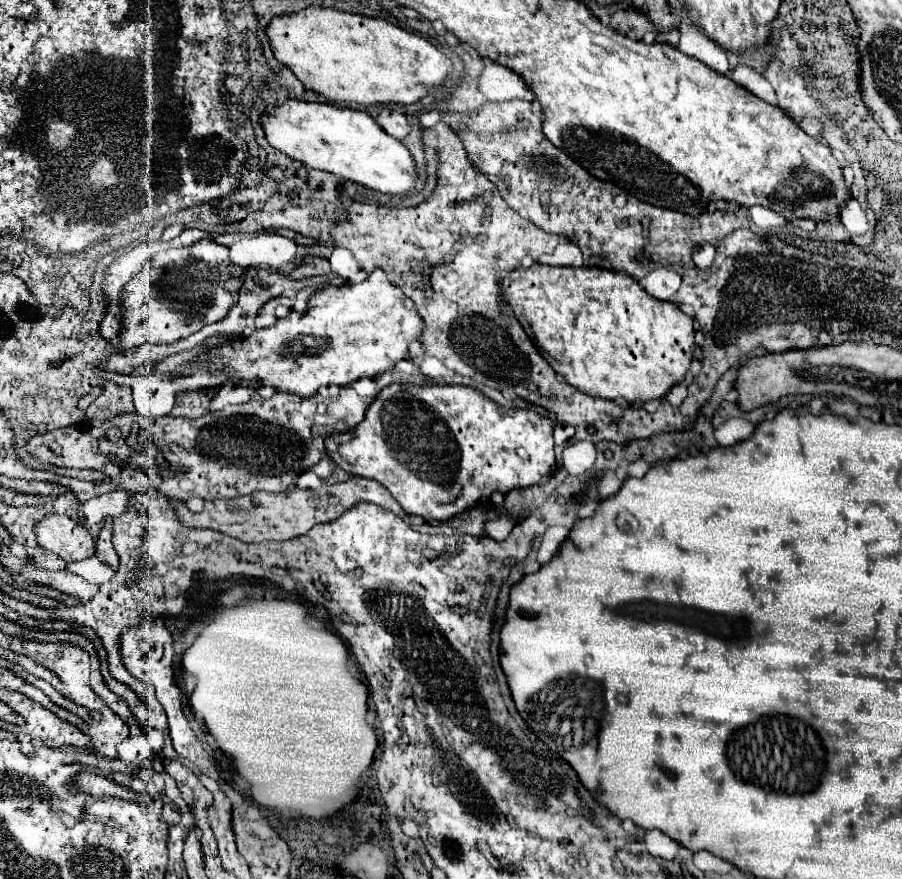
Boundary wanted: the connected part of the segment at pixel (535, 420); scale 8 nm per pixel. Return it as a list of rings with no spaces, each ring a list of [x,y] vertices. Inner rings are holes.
[[[393,383],[389,387],[385,387],[377,399],[369,405],[365,419],[351,431],[347,433],[333,433],[325,439],[325,449],[327,455],[331,457],[333,463],[337,463],[343,471],[357,475],[357,477],[365,477],[365,479],[373,479],[377,483],[381,483],[393,497],[395,501],[399,501],[399,505],[409,513],[409,515],[417,515],[417,517],[431,517],[437,521],[447,521],[463,511],[467,511],[469,507],[477,505],[481,499],[491,497],[491,493],[499,491],[499,493],[509,493],[515,487],[531,487],[531,485],[543,485],[549,481],[551,471],[555,469],[555,451],[553,451],[553,421],[535,413],[535,411],[527,411],[527,409],[503,409],[497,403],[493,403],[491,399],[487,399],[485,395],[481,395],[479,391],[465,387],[465,385],[411,385],[411,383]]]

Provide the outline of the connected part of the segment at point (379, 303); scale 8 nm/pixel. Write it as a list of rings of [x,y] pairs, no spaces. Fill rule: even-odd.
[[[375,269],[363,283],[357,285],[341,285],[341,287],[323,287],[309,301],[307,311],[299,315],[291,311],[287,317],[277,319],[273,327],[259,329],[249,337],[239,341],[223,343],[205,353],[199,353],[197,367],[207,371],[221,371],[227,375],[227,383],[231,385],[251,385],[259,383],[263,387],[271,387],[275,391],[293,393],[299,397],[311,397],[319,387],[325,385],[349,385],[363,377],[375,377],[395,367],[397,361],[407,359],[409,343],[417,341],[423,333],[423,321],[415,311],[415,305],[405,293],[395,287],[381,269]]]

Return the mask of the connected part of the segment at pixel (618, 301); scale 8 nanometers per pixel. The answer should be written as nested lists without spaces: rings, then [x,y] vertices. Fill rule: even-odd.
[[[533,263],[531,267],[519,267],[515,271],[511,271],[503,281],[501,281],[501,297],[507,301],[507,305],[519,305],[523,309],[523,317],[525,321],[531,325],[533,337],[535,337],[535,345],[539,349],[543,349],[547,355],[543,355],[545,359],[551,361],[551,367],[555,373],[559,373],[561,377],[565,377],[565,381],[577,389],[581,389],[583,393],[591,393],[593,397],[601,397],[601,399],[611,399],[611,401],[623,401],[629,405],[635,403],[647,403],[651,399],[661,399],[665,397],[665,393],[681,383],[685,379],[685,371],[689,371],[691,361],[695,359],[695,339],[693,339],[693,319],[687,317],[675,303],[669,301],[659,301],[653,299],[645,293],[645,289],[629,275],[625,273],[615,273],[609,269],[599,269],[599,267],[553,267],[553,265],[541,265],[541,263]]]

